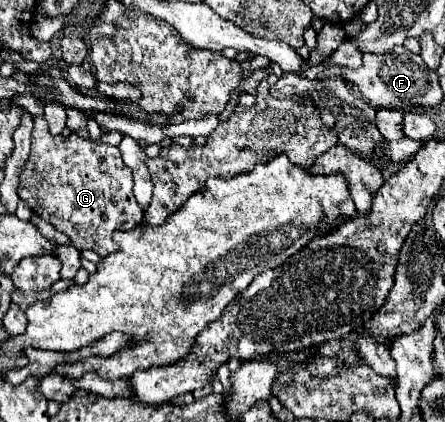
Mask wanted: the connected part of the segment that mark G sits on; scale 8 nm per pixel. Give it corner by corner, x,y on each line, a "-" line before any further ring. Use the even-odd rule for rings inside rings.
45,116
35,118
31,142
29,160
21,172
19,198
37,216
67,234
75,248
95,250
103,258
117,252
119,246
113,242
113,232
131,230
143,222
143,212
133,196
133,176
123,164
119,148
101,140
85,140
77,134
67,140
61,134
51,136

